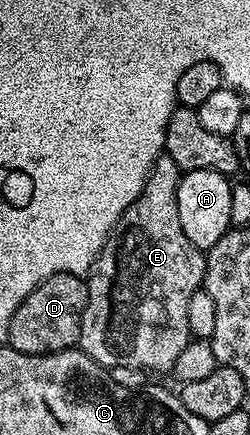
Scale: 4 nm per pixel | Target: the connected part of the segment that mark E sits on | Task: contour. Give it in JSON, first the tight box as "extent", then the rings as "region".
{"extent":[79,155,206,374],"region":[[[162,155],[156,160],[146,179],[143,191],[140,192],[134,203],[130,203],[128,210],[120,216],[118,223],[110,231],[102,251],[97,255],[91,273],[87,274],[88,302],[86,303],[86,311],[82,315],[79,348],[83,349],[86,355],[90,355],[90,359],[94,359],[109,371],[121,365],[137,371],[147,371],[149,374],[151,374],[150,372],[167,374],[174,367],[178,355],[182,355],[182,347],[186,347],[186,343],[190,340],[190,323],[186,323],[186,307],[190,303],[190,295],[194,295],[194,291],[198,291],[203,286],[206,253],[205,250],[194,247],[194,243],[190,243],[190,239],[186,239],[186,235],[182,235],[182,223],[178,219],[178,183],[181,176],[182,170],[174,163],[174,159]]]}

